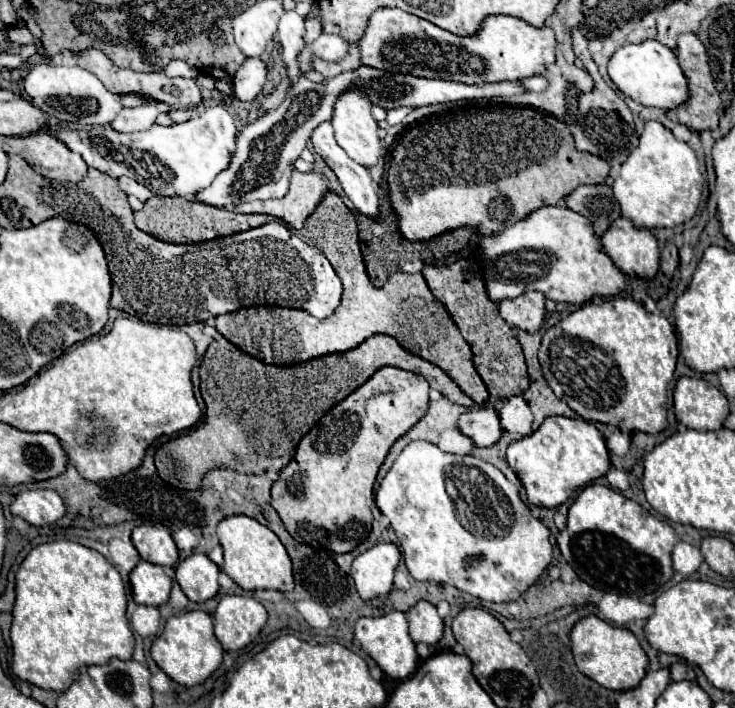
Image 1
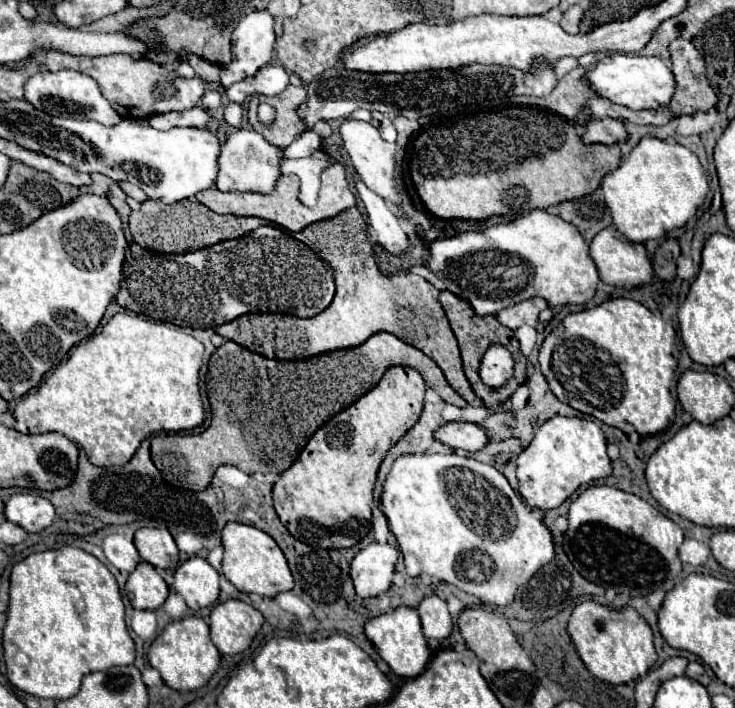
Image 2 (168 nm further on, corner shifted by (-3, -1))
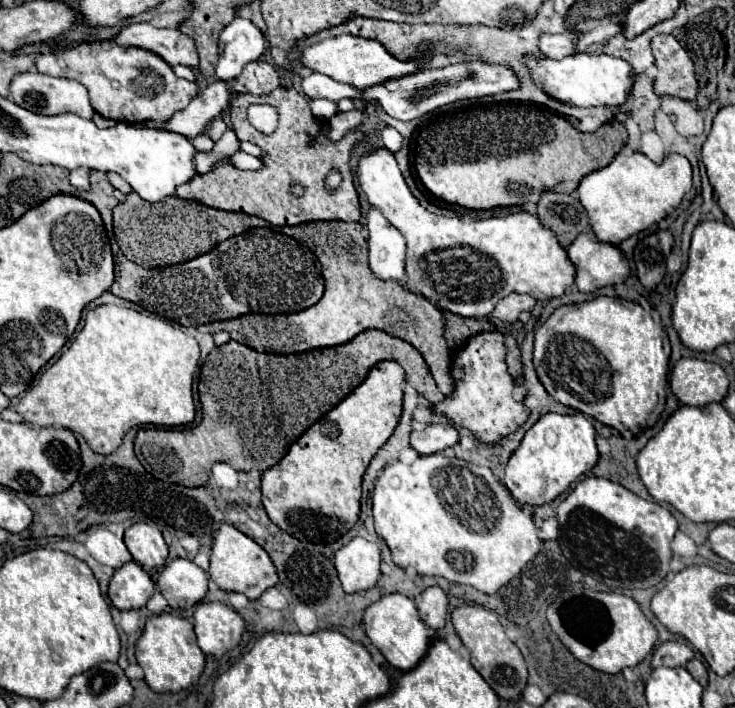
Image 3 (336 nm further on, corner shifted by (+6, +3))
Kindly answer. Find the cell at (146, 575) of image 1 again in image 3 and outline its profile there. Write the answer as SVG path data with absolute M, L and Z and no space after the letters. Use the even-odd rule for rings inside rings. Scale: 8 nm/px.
M134 560L116 570L108 584L108 598L118 610L138 610L146 606L152 592L154 582Z

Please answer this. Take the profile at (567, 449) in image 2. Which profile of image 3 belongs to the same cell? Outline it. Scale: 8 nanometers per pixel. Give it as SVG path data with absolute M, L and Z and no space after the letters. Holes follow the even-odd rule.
M576 412L572 416L546 414L522 438L516 452L506 464L504 484L520 504L548 504L560 496L574 480L588 474L598 462L594 444L596 432L588 416Z

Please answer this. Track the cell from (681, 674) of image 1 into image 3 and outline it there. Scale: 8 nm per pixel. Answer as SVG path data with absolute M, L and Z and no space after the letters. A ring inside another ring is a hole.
M698 658L690 660L690 662L686 664L686 670L688 670L688 672L690 672L702 686L708 684L708 670L706 670L706 666L704 666Z

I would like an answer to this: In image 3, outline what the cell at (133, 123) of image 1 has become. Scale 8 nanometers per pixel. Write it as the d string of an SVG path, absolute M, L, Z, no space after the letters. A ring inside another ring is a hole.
M234 18L220 34L220 62L216 76L234 80L248 62L258 60L266 50L266 38L246 18Z

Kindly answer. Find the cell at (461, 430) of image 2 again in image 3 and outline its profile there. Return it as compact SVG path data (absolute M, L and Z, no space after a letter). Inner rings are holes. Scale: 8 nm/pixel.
M430 424L410 434L410 446L422 456L438 454L454 444L458 444L458 432L452 424Z

